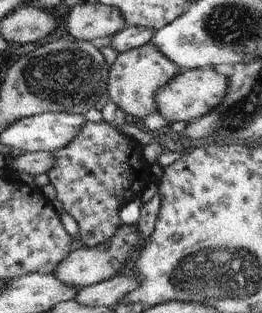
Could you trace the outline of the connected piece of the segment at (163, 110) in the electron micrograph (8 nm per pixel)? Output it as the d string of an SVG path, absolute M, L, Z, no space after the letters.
M194 68L181 71L167 86L159 89L159 114L172 121L197 120L206 115L210 110L214 110L230 90L230 79L228 70L218 70L214 68Z

